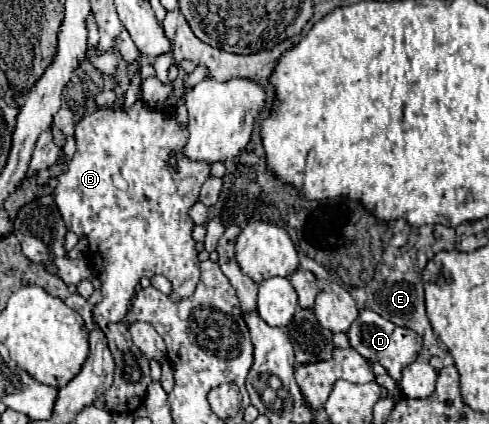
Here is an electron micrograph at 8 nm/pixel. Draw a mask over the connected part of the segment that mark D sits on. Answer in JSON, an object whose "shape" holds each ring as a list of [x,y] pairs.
{"shape":[[[362,309],[360,311],[358,321],[354,321],[354,325],[348,331],[348,337],[350,337],[352,349],[356,349],[370,363],[384,365],[388,369],[390,377],[394,377],[396,381],[400,379],[402,369],[406,365],[410,365],[418,357],[418,353],[422,349],[422,337],[416,331],[412,331],[408,327],[398,327],[392,321],[380,317],[378,313],[374,313],[370,309]]]}

